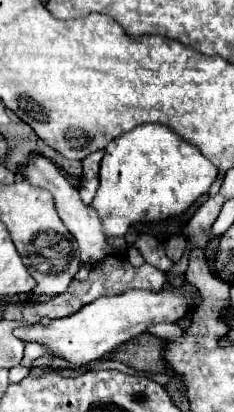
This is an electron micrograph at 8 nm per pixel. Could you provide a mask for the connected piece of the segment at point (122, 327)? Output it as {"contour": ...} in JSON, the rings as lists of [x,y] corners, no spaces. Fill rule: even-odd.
{"contour":[[[184,280],[178,288],[164,288],[160,292],[148,290],[126,290],[116,296],[102,296],[82,310],[62,319],[51,320],[49,325],[34,324],[28,328],[18,328],[18,338],[24,342],[37,342],[47,347],[49,354],[74,364],[76,368],[94,362],[108,352],[116,350],[116,346],[128,342],[128,338],[136,338],[146,332],[148,326],[160,322],[176,322],[192,308],[192,296],[196,294],[196,286]]]}

